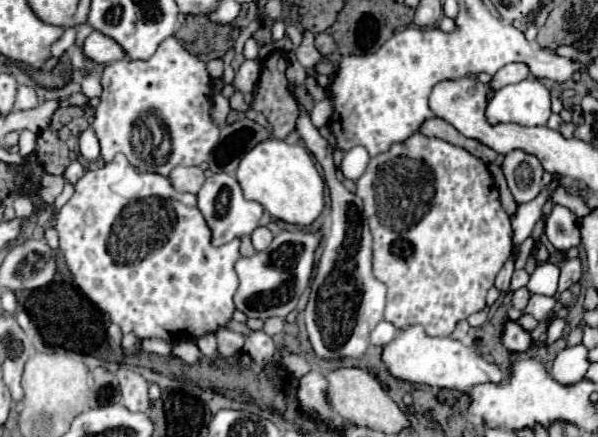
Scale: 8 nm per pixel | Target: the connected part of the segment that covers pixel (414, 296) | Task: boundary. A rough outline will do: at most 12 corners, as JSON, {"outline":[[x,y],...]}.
{"outline":[[411,135],[355,191],[385,319],[449,337],[513,227],[487,165]]}

